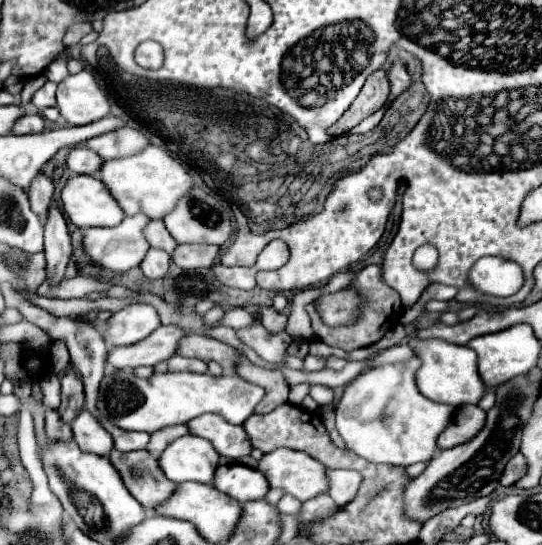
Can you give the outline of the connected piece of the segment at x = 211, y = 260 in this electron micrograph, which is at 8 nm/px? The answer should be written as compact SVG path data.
M180 244L178 252L174 252L172 262L180 268L196 270L196 268L212 268L218 262L218 246L204 246L204 244Z

